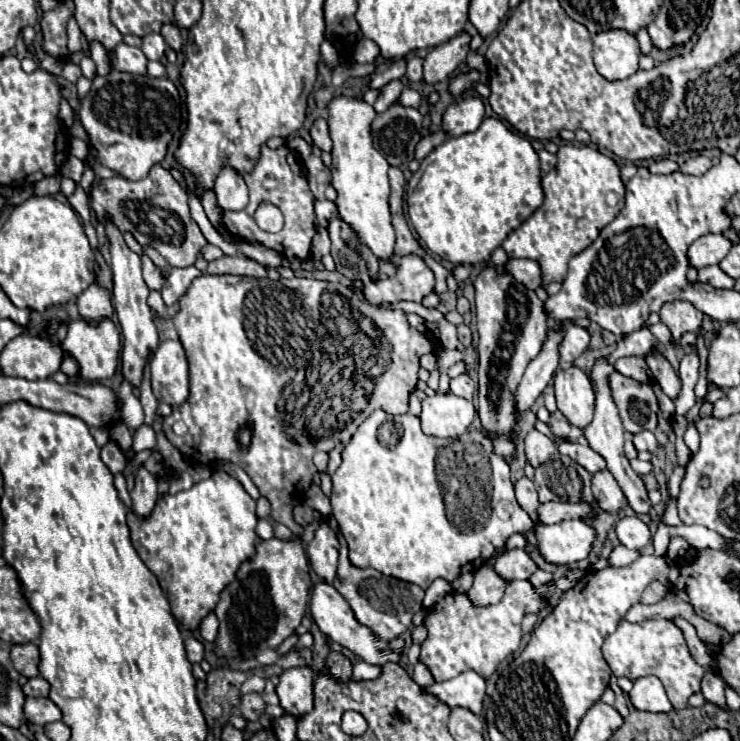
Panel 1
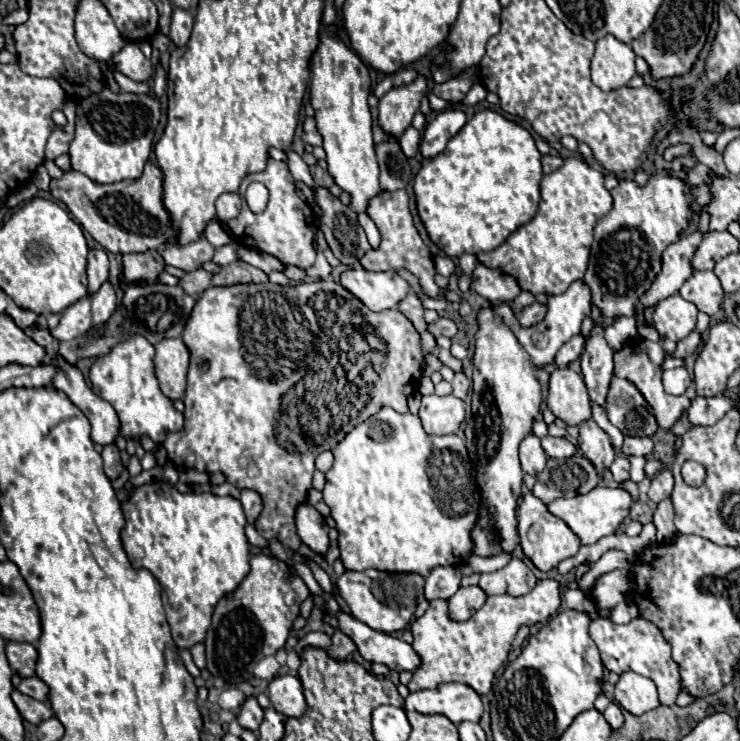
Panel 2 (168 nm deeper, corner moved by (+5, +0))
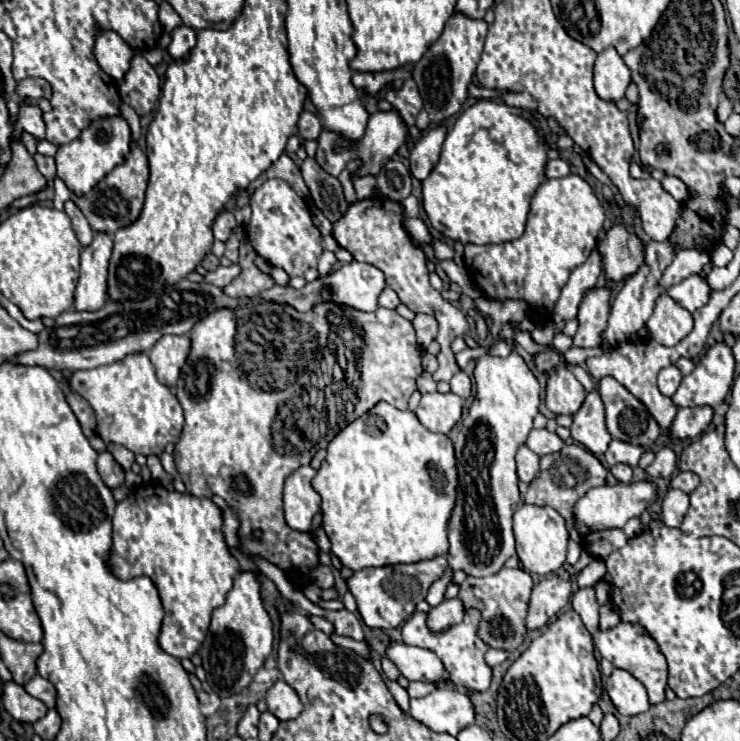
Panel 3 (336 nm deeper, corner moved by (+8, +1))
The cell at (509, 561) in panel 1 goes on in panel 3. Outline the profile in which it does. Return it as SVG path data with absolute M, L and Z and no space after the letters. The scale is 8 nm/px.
M503 567L501 571L489 575L489 577L467 577L461 583L459 599L463 601L465 609L475 607L481 611L481 625L479 633L485 643L497 649L517 649L523 643L523 637L527 633L525 627L525 615L527 615L527 605L529 605L529 593L533 587L533 579L527 571L521 567L507 569Z

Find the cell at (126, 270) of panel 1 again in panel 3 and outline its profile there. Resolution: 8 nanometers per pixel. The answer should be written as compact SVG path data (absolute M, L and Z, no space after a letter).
M131 353L113 365L75 371L71 387L85 397L97 413L97 433L105 443L119 443L133 453L161 455L167 443L177 443L183 431L183 409L175 395L157 381L145 353Z

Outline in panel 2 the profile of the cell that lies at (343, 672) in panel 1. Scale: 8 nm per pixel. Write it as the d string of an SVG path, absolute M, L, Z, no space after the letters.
M336 629L332 636L332 650L330 650L330 656L336 658L336 660L344 660L350 652L356 650L356 644L342 634L339 629Z

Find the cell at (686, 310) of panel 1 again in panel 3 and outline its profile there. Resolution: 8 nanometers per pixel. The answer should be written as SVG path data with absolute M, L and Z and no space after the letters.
M663 293L657 299L655 311L647 321L647 329L657 343L671 347L691 333L693 317L685 307L681 307L667 293Z

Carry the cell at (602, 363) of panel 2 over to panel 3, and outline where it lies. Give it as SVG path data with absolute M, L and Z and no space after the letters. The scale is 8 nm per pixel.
M593 289L593 293L585 293L585 301L581 301L579 309L579 329L573 337L575 347L597 347L603 341L603 333L607 329L607 317L609 317L609 289Z

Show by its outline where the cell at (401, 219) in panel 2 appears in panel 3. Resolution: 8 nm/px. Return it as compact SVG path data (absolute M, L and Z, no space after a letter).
M375 195L363 201L351 203L345 215L345 221L339 221L333 227L333 237L343 249L347 249L353 255L355 261L363 261L381 269L385 273L387 285L399 295L401 303L405 303L415 313L427 313L437 319L439 323L437 343L441 345L441 351L437 355L439 369L433 373L433 379L449 381L457 373L457 361L451 351L451 341L455 337L467 335L469 323L467 323L467 317L457 307L445 301L441 293L431 287L429 271L427 271L427 257L423 249L413 243L409 231L405 229L405 215L403 215L401 203L385 195Z

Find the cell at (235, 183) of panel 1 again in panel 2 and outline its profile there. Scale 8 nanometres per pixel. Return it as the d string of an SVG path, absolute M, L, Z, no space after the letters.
M222 194L216 200L216 212L218 212L218 220L222 224L226 224L228 220L236 218L236 214L240 212L240 198L238 198L238 194Z

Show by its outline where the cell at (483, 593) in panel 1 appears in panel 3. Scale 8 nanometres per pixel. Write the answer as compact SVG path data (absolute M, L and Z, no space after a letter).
M445 599L441 605L431 607L429 611L429 629L433 629L435 633L439 631L447 631L453 625L461 623L465 615L465 607L461 603L461 599Z

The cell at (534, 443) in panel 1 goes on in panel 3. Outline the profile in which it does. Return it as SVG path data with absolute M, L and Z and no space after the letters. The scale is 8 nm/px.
M521 445L517 449L515 459L517 459L517 475L519 475L519 479L525 481L525 483L531 483L539 473L539 455L533 453L527 445Z

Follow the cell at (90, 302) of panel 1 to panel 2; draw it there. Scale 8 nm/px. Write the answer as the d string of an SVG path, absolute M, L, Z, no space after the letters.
M102 248L88 252L88 292L96 292L108 278L108 256Z

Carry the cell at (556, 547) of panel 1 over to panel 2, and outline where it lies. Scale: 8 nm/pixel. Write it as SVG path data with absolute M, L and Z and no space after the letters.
M526 492L522 496L520 506L518 506L518 534L520 534L520 546L522 546L524 554L542 572L548 572L548 570L556 568L564 558L576 556L576 552L580 548L580 540L568 528L568 524L564 520L556 518L546 508L546 504L542 500L538 500L532 492Z

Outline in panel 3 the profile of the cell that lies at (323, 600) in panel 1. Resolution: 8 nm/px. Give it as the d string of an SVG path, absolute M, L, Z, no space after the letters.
M391 641L385 653L387 659L391 659L401 671L401 675L409 681L443 681L447 677L439 657L429 649Z

